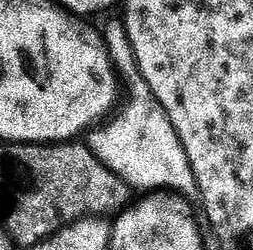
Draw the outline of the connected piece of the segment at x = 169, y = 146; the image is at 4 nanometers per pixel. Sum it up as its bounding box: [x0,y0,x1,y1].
[87,17,198,199]

